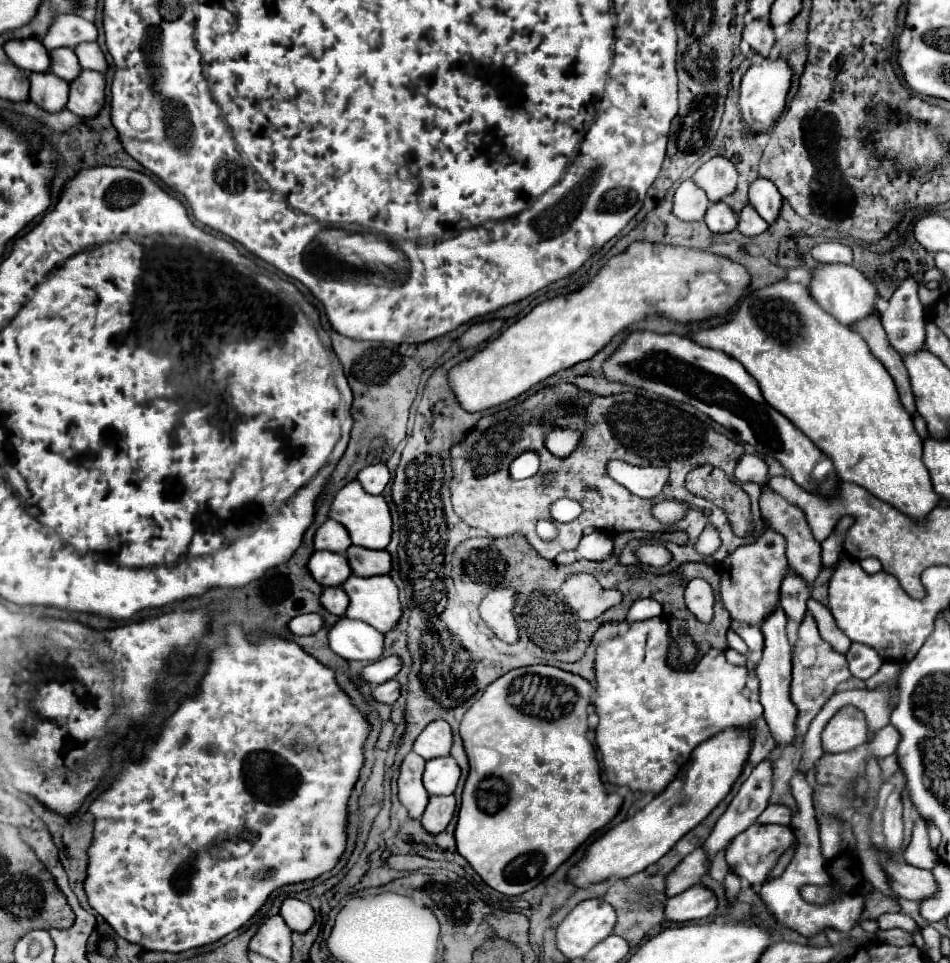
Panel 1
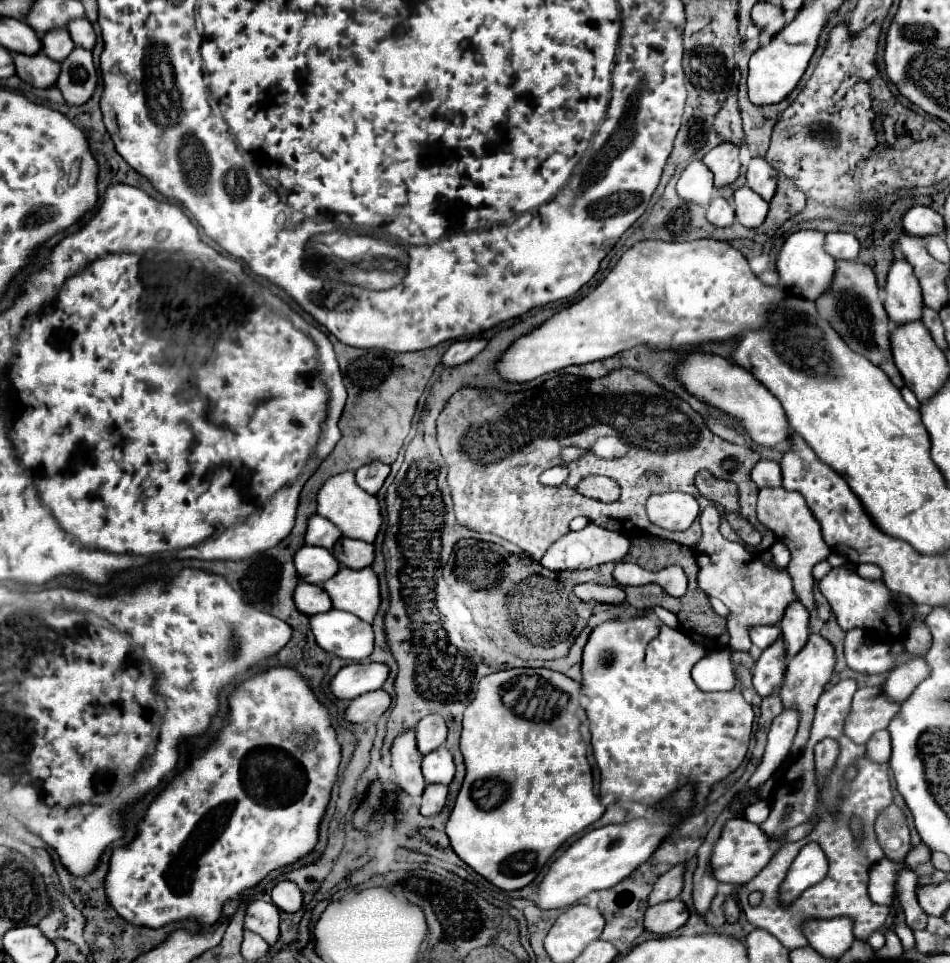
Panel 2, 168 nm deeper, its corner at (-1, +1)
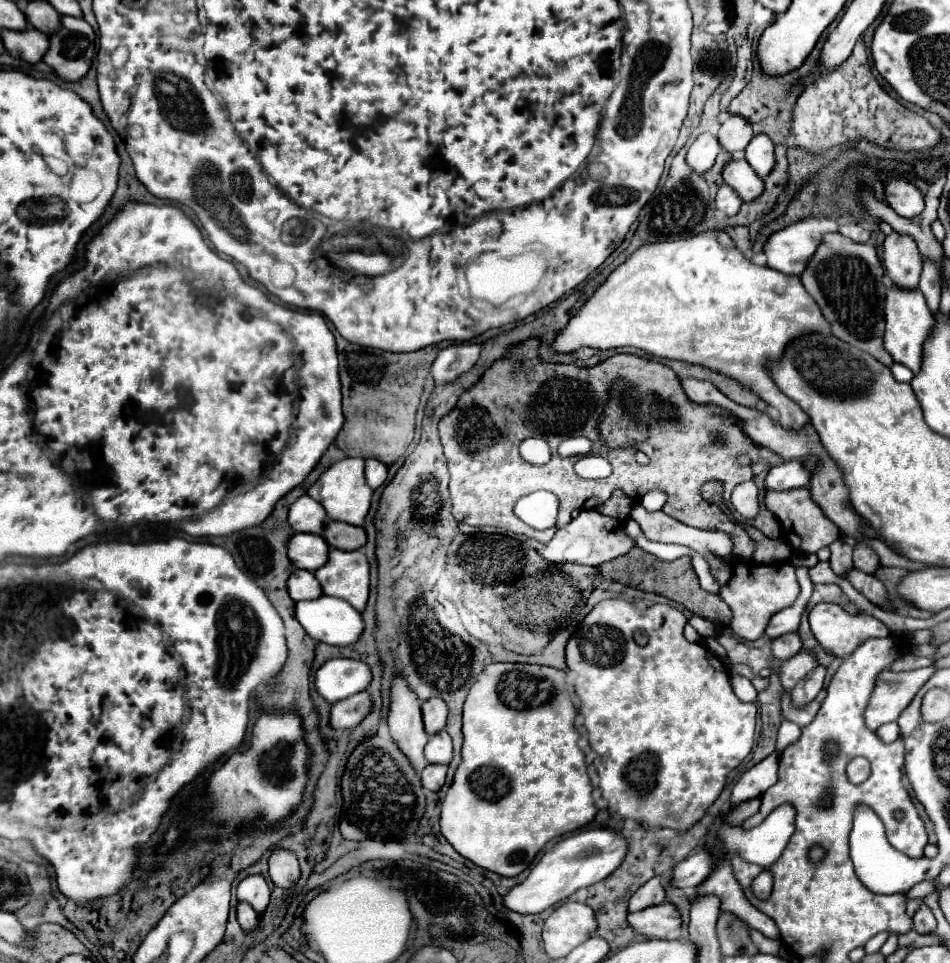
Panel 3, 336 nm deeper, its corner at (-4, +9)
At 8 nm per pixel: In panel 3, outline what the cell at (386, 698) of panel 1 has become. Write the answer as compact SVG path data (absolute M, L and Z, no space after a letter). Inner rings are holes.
M368 691L356 693L332 705L330 711L330 725L334 729L350 729L360 725L372 711L372 695Z

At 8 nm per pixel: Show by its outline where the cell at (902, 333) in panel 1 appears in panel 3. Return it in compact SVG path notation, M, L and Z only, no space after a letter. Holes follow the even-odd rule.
M892 233L884 241L884 267L892 285L898 289L918 289L922 257L912 237Z

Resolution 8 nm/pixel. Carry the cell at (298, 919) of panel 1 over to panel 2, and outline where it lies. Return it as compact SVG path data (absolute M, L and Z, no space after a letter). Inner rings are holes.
M279 881L271 891L271 899L279 909L283 909L287 913L299 911L301 903L303 903L301 891L293 881Z

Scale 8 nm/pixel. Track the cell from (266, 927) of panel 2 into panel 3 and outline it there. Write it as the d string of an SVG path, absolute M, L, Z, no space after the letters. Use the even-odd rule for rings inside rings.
M260 875L246 877L238 885L238 901L244 901L244 903L252 905L252 909L258 915L262 915L266 911L266 907L268 907L268 901L270 901L270 887L268 887L268 883Z

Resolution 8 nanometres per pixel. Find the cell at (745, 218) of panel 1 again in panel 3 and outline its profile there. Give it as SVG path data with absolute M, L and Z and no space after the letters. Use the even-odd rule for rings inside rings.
M732 159L724 171L724 181L740 195L744 203L754 201L764 193L764 181L752 171L746 159Z

